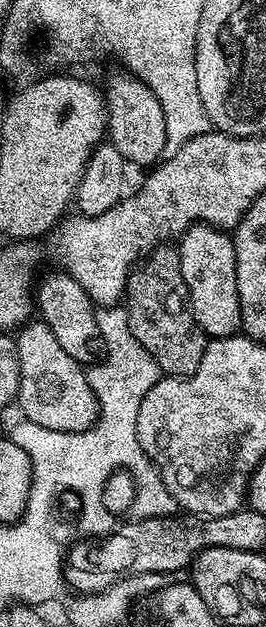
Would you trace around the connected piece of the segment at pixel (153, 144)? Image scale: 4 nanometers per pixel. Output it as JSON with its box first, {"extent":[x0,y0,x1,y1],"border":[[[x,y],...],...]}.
{"extent":[103,72,170,168],"border":[[[128,72],[122,74],[113,74],[109,78],[109,83],[104,83],[103,93],[105,96],[105,105],[107,107],[107,138],[121,155],[124,156],[126,163],[144,168],[152,168],[162,161],[166,153],[165,145],[169,142],[170,123],[166,122],[163,116],[163,108],[151,88],[147,88],[138,78],[133,77]]]}

